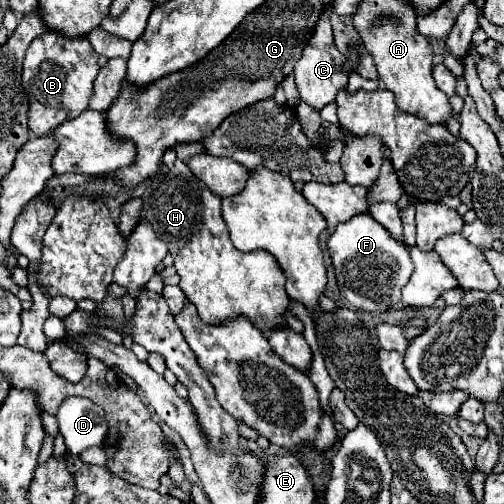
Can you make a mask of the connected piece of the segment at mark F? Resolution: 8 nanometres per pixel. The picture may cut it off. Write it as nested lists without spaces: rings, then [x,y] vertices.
[[[358,214],[350,222],[340,224],[328,240],[328,252],[336,270],[338,288],[354,308],[380,314],[400,302],[402,288],[408,284],[414,268],[410,252],[370,214]]]

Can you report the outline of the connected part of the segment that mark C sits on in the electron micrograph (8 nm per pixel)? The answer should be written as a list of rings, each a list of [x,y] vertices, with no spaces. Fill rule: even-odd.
[[[324,8],[324,12],[320,14],[320,20],[316,22],[312,38],[308,40],[308,46],[304,48],[302,58],[296,62],[296,68],[294,68],[296,86],[298,86],[302,100],[316,110],[322,110],[328,102],[334,102],[338,90],[348,84],[348,72],[344,70],[344,62],[346,58],[334,46],[332,28],[328,20],[328,8]]]

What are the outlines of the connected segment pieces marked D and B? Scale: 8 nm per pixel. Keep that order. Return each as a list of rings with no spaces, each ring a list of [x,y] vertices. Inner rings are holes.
[[[66,398],[56,414],[58,428],[66,440],[70,454],[80,454],[86,448],[102,446],[108,434],[104,410],[88,398]]]
[[[46,30],[42,36],[34,38],[26,50],[22,72],[22,86],[30,100],[30,130],[36,136],[46,136],[60,122],[82,114],[92,98],[92,84],[98,76],[98,70],[98,54],[86,36],[68,38],[60,32]]]

